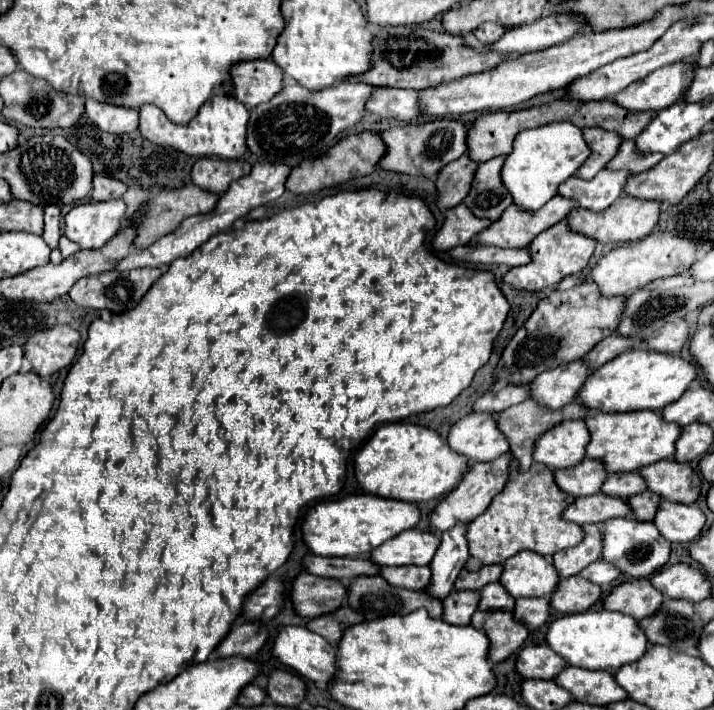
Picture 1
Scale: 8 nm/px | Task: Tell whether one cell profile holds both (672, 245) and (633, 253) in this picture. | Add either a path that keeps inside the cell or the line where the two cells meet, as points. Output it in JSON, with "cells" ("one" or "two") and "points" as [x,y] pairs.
{"cells":"one","points":[[652,246]]}

